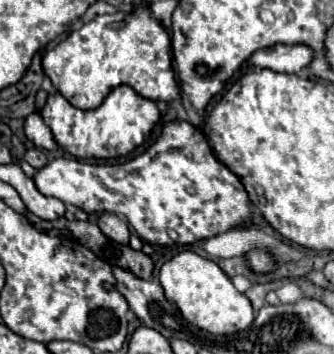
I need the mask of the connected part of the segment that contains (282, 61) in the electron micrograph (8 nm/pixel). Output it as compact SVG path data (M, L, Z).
M306 43L296 45L274 45L270 49L256 51L252 55L252 65L268 67L278 73L298 73L308 67L314 59L314 51Z

